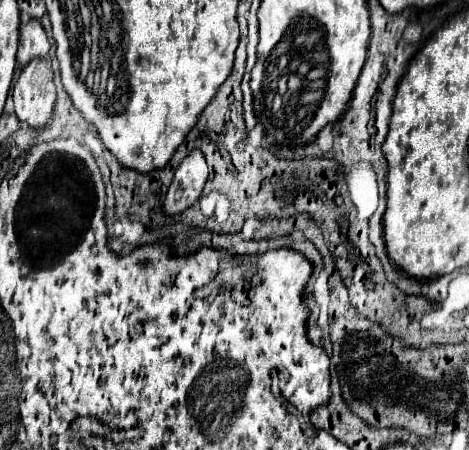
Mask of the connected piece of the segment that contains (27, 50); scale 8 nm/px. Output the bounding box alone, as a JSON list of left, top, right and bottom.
[17,19,49,65]

